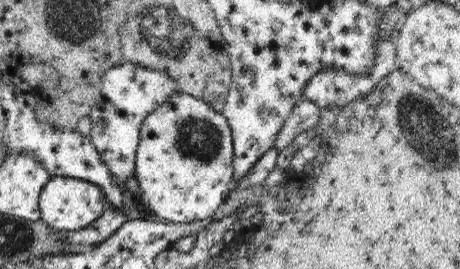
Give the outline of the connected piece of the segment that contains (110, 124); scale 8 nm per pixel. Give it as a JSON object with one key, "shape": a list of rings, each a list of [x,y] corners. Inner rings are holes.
{"shape":[[[120,64],[110,68],[101,78],[100,100],[92,108],[90,140],[100,158],[110,169],[110,179],[122,187],[135,174],[135,154],[140,142],[144,119],[164,104],[171,96],[180,93],[177,84],[165,72],[144,68],[138,64]]]}

